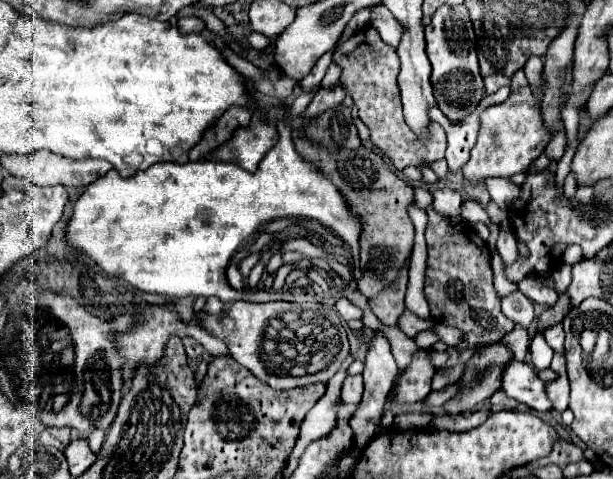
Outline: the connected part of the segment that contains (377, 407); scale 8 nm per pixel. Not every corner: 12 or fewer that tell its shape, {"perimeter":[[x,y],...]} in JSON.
{"perimeter":[[381,332],[371,340],[365,392],[349,418],[353,446],[379,428],[399,368]]}

